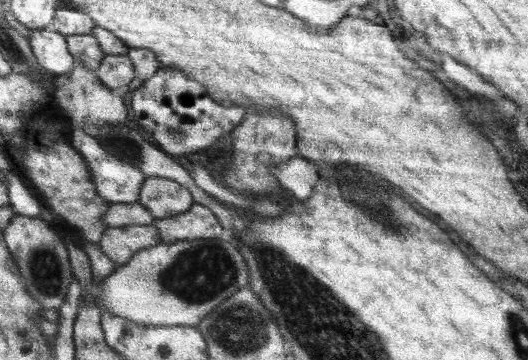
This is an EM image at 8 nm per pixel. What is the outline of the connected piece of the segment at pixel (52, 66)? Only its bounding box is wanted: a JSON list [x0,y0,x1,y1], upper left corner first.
[30,27,75,76]

